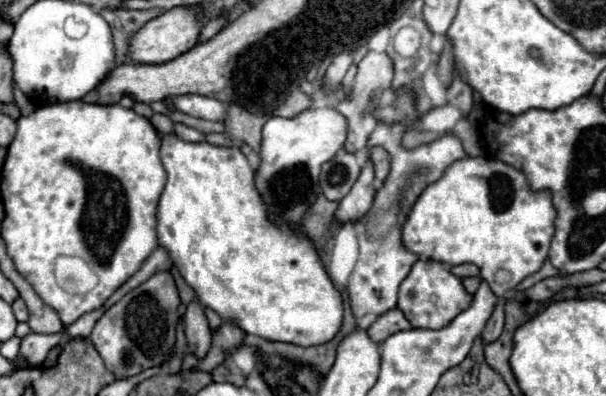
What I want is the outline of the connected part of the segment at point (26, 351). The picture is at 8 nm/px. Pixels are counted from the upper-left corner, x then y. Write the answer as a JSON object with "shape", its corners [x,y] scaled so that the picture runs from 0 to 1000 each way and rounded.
{"shape":[[[51,838],[51,843],[45,843],[45,848],[38,854],[31,899],[45,904],[45,914],[48,914],[51,924],[61,924],[61,919],[68,919],[68,914],[74,909],[78,889],[81,889],[87,874],[97,869],[97,859],[101,859],[101,838],[94,838],[94,843],[87,843],[87,848],[54,843],[54,838]]]}

